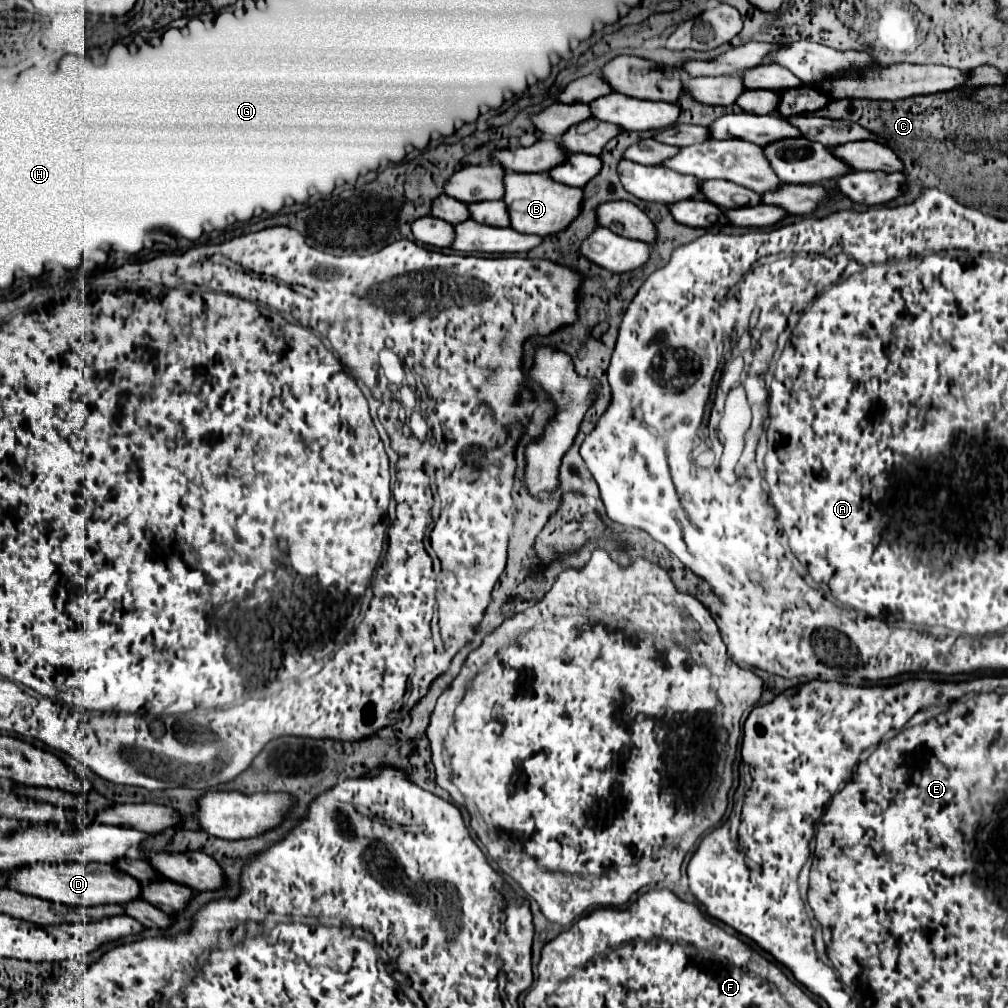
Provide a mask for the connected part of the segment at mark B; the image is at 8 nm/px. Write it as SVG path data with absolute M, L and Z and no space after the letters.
M507 172L503 178L503 184L505 184L503 202L507 204L507 210L509 210L511 228L521 234L547 236L547 234L559 232L563 230L563 226L567 226L567 222L571 222L571 218L575 218L575 214L579 214L583 190L563 186L559 182L551 182L547 178L547 172L541 172L541 174Z

